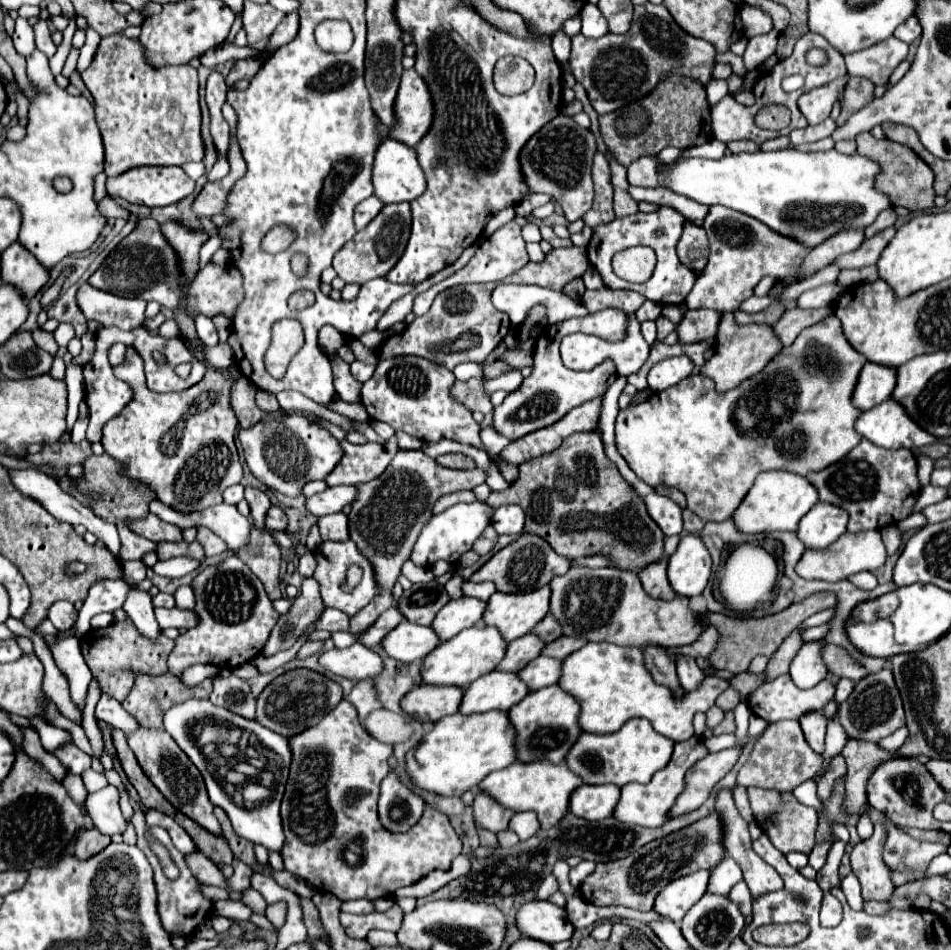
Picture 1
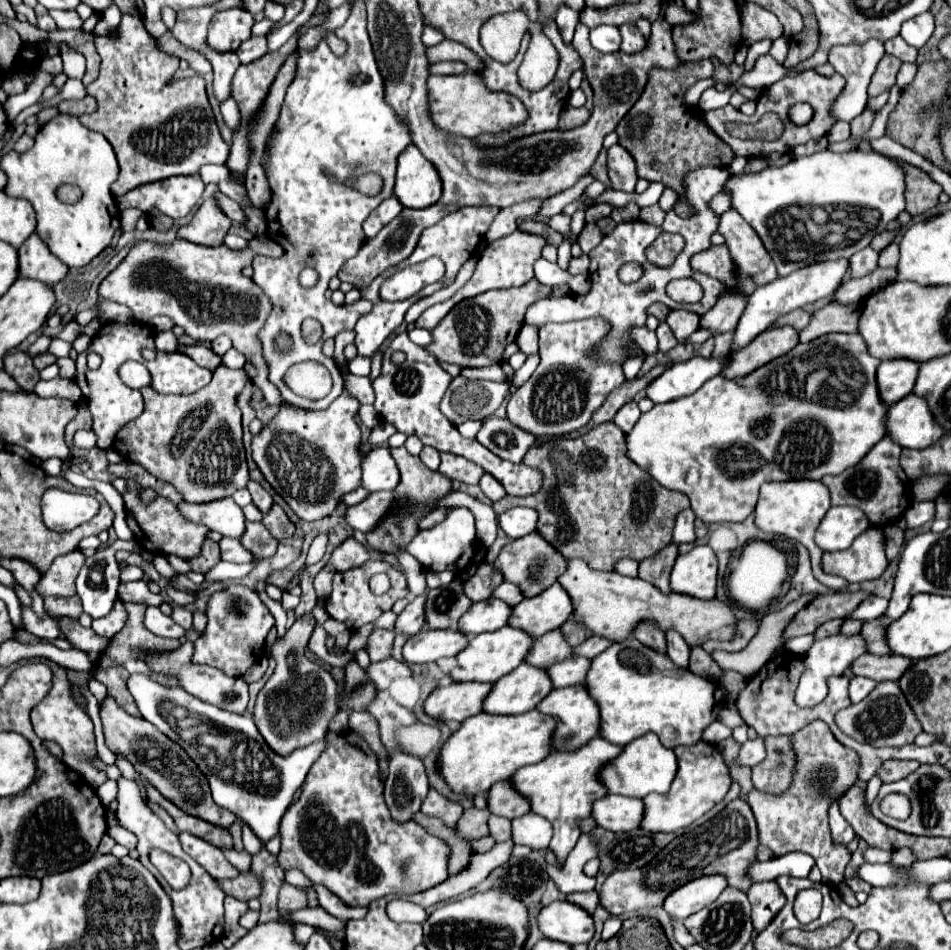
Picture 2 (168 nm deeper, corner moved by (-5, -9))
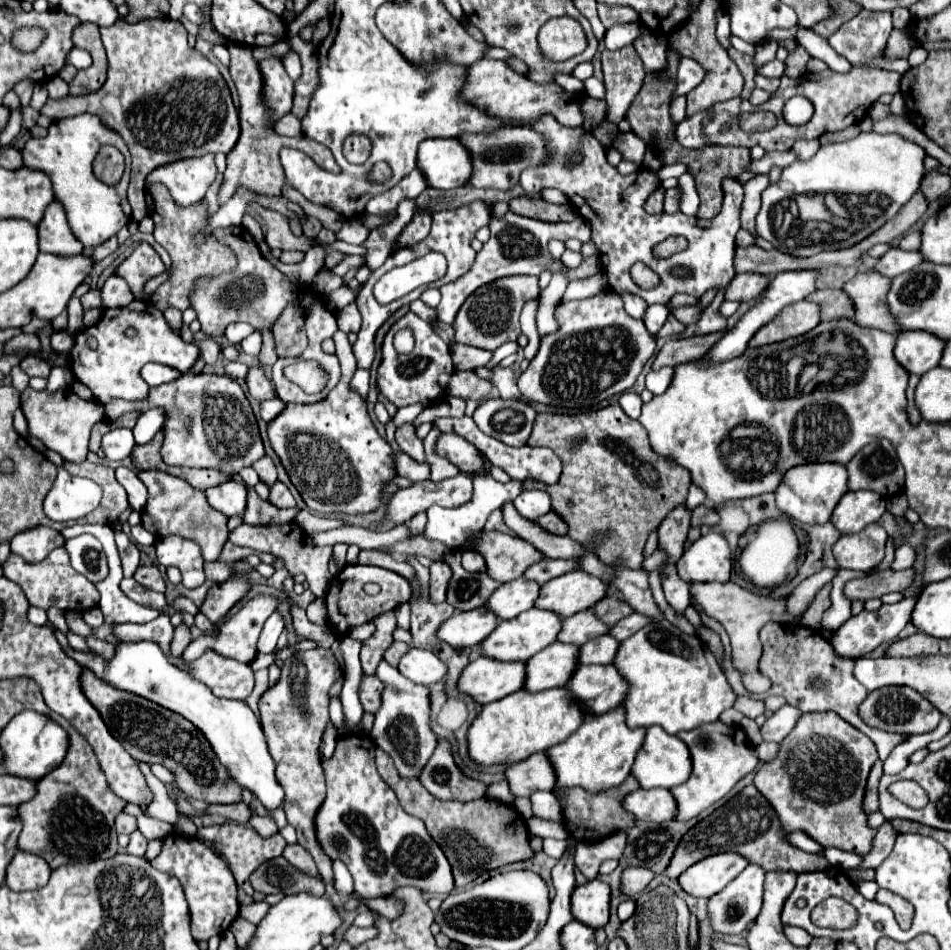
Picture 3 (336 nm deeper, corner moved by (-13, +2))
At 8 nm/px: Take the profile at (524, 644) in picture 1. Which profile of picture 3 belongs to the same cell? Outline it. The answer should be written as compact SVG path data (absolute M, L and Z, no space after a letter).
M580 611L568 619L562 621L562 629L558 633L558 641L560 643L572 643L572 645L584 645L586 641L604 635L610 627L606 627L598 617L594 617L594 613L588 611Z

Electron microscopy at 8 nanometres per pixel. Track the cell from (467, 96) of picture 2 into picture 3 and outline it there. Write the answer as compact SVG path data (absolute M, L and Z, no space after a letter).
M480 59L466 69L466 81L462 87L462 97L466 103L490 113L490 117L498 117L500 121L514 121L514 123L534 123L544 115L552 115L558 123L566 127L580 127L582 125L582 111L578 95L568 95L558 85L536 85L528 77L512 71L504 61Z

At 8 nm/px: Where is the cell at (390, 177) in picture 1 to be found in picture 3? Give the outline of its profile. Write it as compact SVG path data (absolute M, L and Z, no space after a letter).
M458 139L422 141L416 163L432 189L456 189L462 187L470 177L470 155Z

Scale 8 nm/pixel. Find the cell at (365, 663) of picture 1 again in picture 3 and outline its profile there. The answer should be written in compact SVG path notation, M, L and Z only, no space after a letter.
M410 647L410 651L402 655L398 671L414 683L430 685L446 675L446 665L432 651Z

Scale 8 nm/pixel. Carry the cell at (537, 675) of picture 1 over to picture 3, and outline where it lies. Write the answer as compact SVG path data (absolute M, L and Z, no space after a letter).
M600 635L596 639L590 639L586 645L580 645L578 651L578 663L580 665L610 665L616 651L618 641L610 635Z

